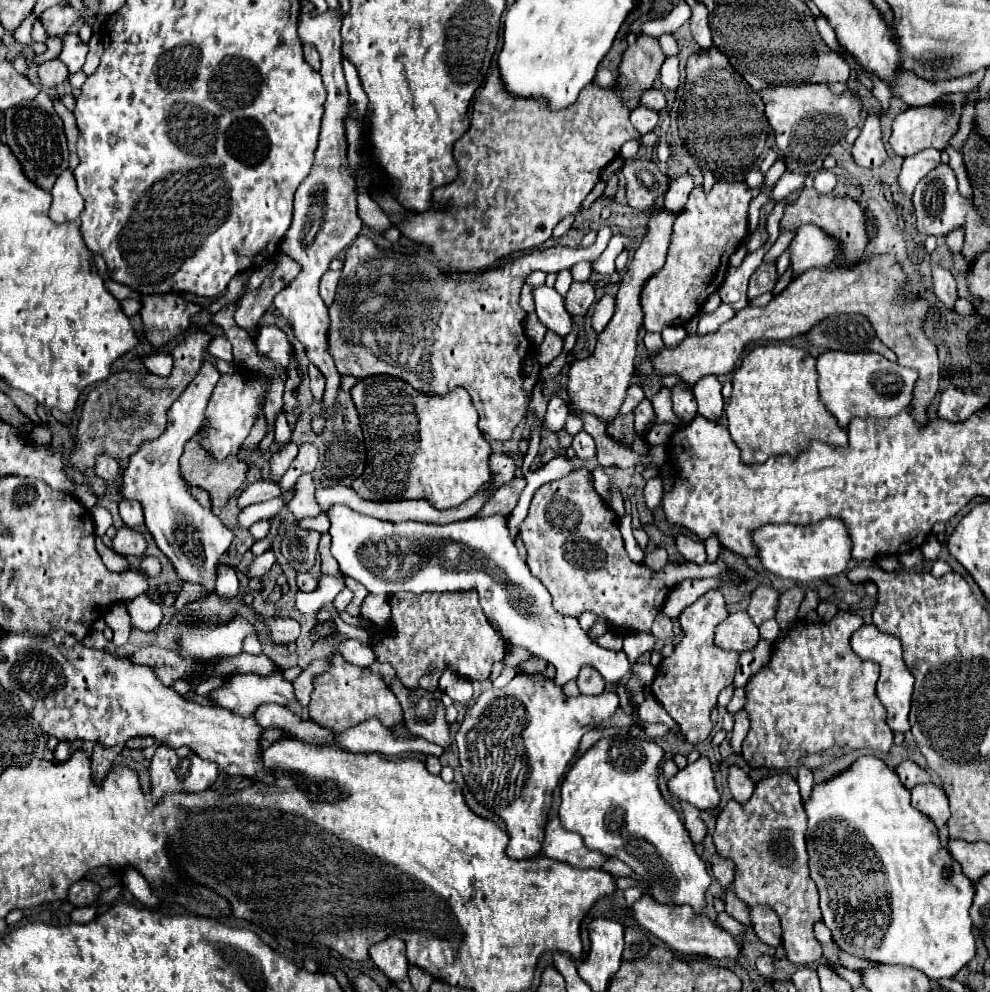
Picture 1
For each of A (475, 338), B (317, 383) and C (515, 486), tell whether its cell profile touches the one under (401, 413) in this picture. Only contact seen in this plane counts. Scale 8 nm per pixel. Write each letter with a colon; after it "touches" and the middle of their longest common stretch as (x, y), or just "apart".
A: touches (434, 393)
B: apart
C: touches (482, 486)

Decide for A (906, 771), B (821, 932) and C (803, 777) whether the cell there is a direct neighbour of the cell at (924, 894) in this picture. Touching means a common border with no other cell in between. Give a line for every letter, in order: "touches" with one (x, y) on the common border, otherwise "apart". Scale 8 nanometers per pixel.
A: touches (901, 781)
B: touches (830, 931)
C: touches (809, 793)

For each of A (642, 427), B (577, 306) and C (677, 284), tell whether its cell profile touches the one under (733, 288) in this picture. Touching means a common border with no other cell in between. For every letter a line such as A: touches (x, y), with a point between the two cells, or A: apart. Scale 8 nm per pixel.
A: apart
B: apart
C: touches (723, 278)

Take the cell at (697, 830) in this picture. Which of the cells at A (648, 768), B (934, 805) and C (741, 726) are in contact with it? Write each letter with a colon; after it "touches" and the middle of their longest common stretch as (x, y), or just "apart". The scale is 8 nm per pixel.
A: touches (688, 832)
B: apart
C: apart

